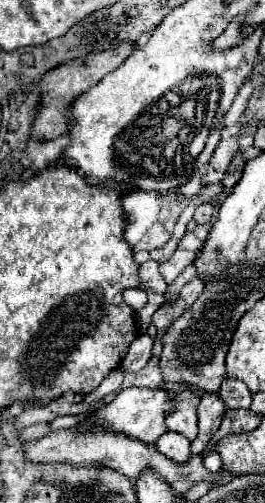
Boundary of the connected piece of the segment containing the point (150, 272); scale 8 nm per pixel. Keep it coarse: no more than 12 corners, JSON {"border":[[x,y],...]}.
{"border":[[159,262],[141,264],[141,288],[165,294],[167,284]]}

